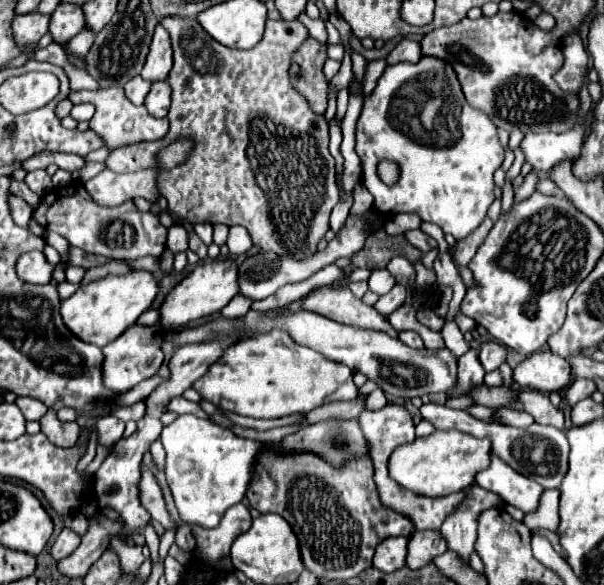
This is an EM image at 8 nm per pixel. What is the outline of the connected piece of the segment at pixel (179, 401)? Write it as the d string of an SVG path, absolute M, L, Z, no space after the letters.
M183 396L171 398L169 404L167 404L167 408L165 408L165 412L175 412L175 414L195 414L195 416L199 416L199 418L209 418L209 416L203 412L203 408L201 408L199 404L189 402L189 400L185 400Z

